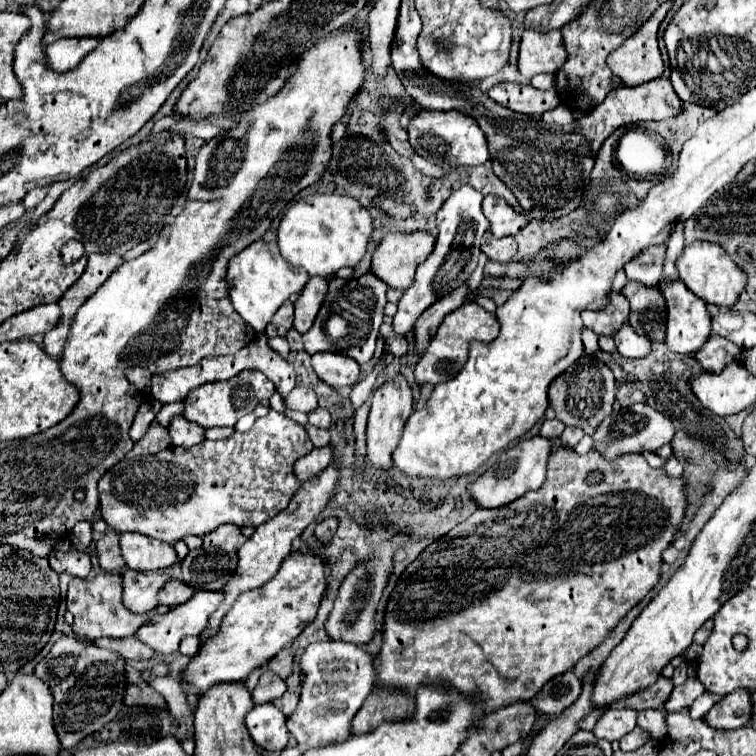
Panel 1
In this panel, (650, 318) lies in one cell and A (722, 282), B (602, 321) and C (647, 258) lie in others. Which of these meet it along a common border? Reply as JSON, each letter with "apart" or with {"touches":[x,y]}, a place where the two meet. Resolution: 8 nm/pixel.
{"A":"apart","B":{"touches":[627,299]},"C":{"touches":[644,283]}}

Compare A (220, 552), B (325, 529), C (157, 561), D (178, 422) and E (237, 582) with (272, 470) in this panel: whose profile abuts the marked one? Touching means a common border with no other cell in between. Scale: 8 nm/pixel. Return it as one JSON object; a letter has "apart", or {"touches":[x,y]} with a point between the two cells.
{"A":{"touches":[222,525]},"B":"apart","C":{"touches":[146,535]},"D":{"touches":[188,447]},"E":{"touches":[283,508]}}

